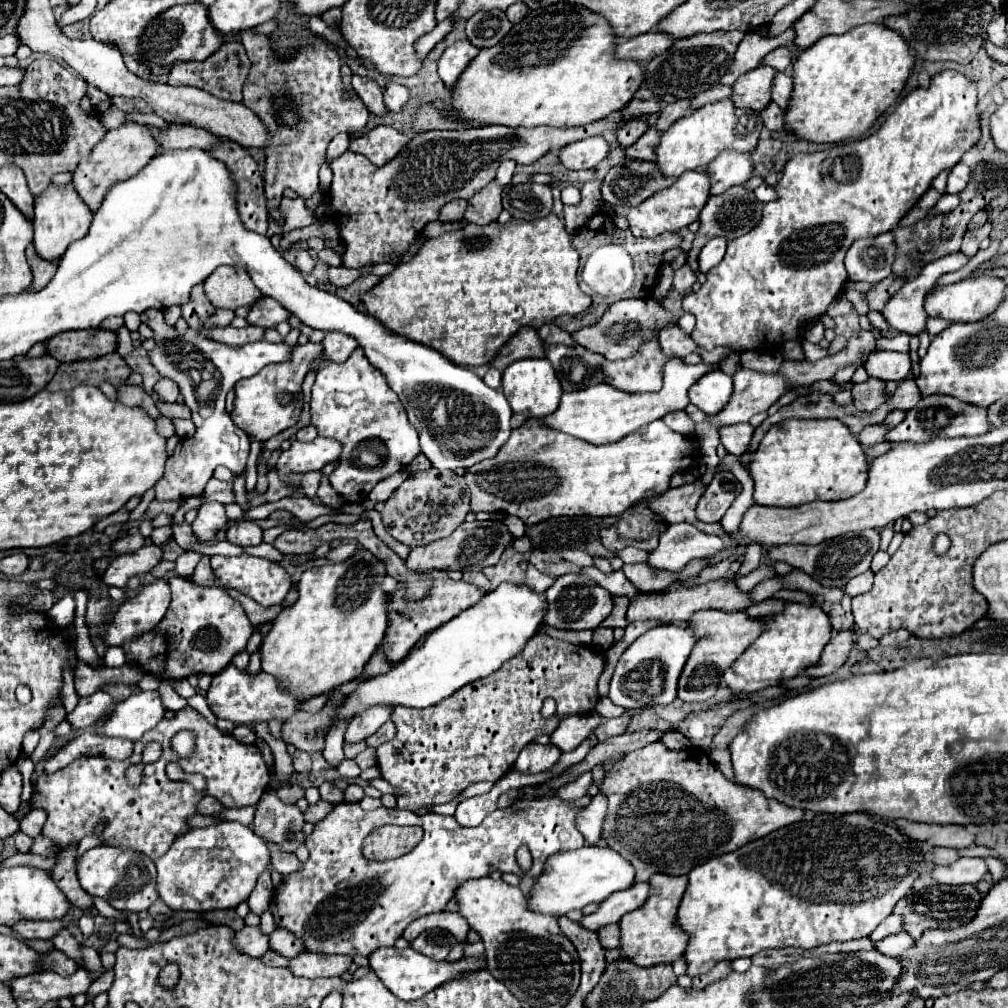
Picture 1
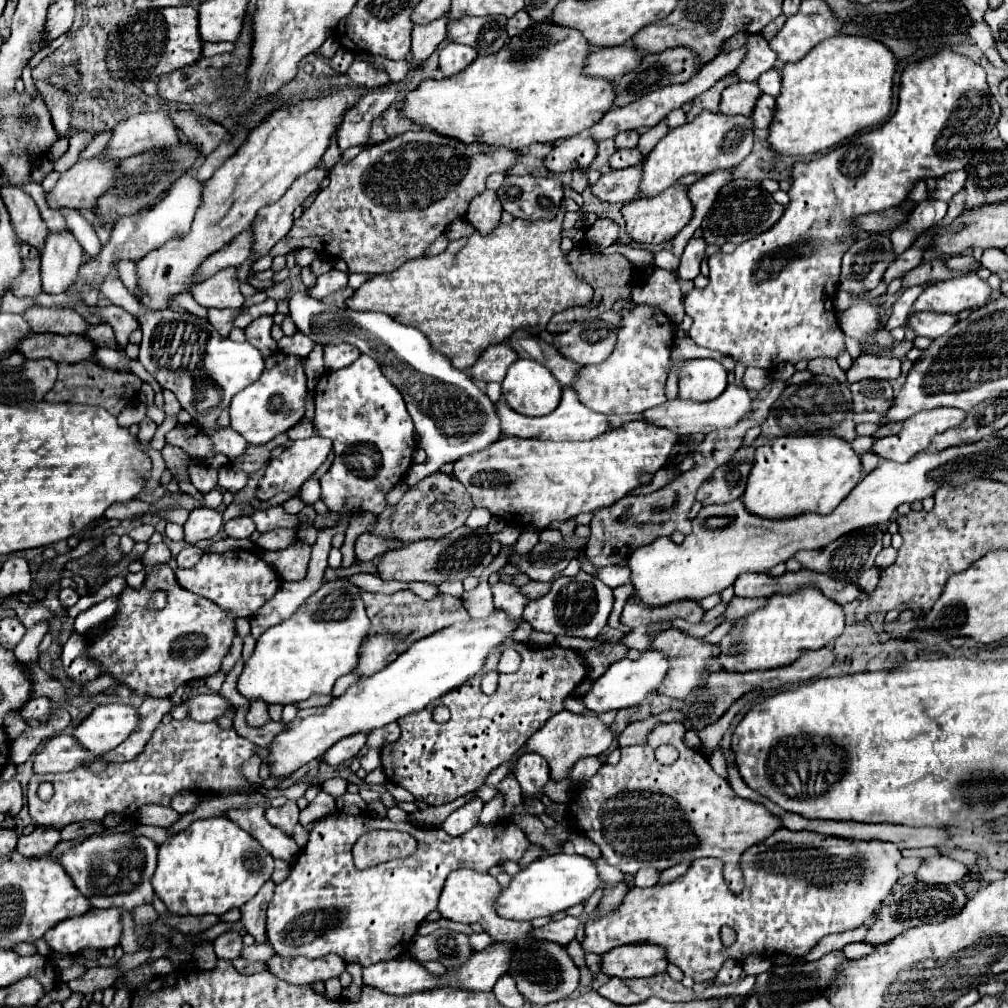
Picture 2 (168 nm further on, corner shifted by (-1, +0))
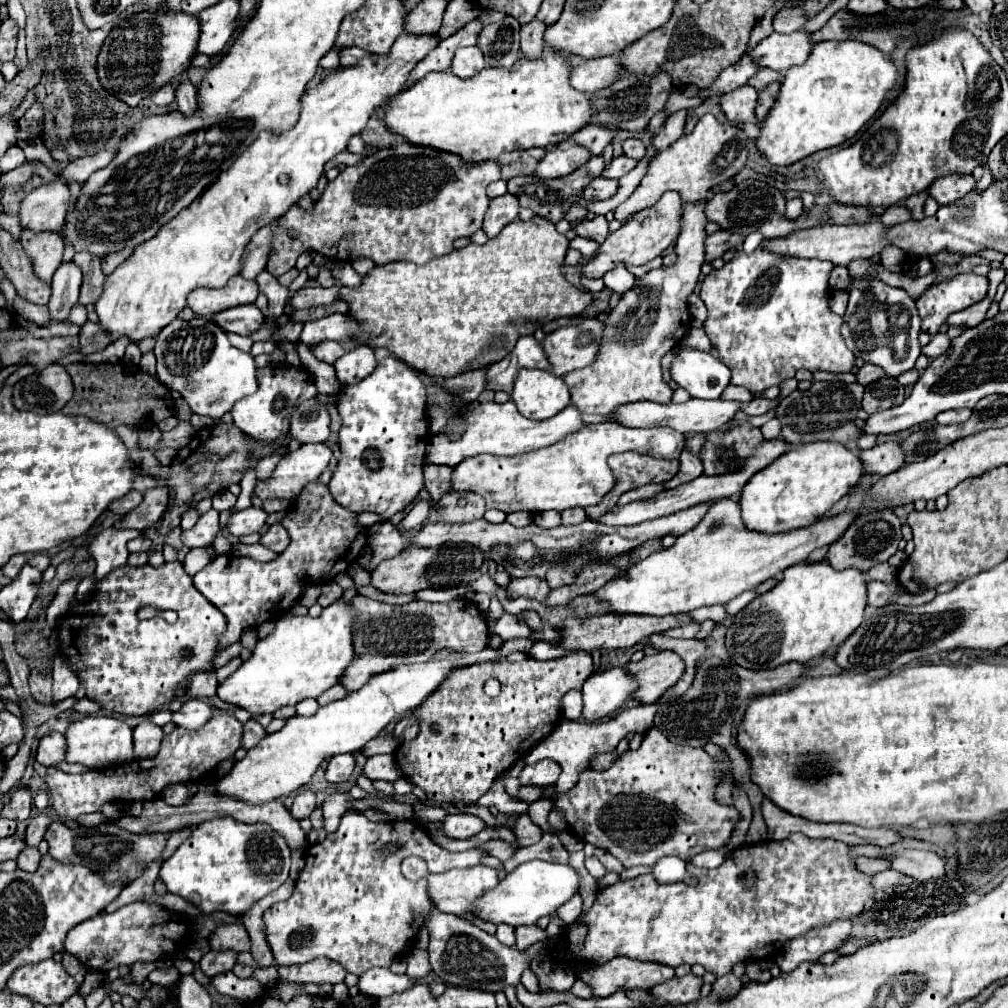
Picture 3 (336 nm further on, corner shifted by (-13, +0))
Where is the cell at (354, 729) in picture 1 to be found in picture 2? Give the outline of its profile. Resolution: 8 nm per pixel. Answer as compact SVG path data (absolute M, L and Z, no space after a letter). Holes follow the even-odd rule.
M349 735L347 739L341 739L323 755L323 763L331 767L339 767L341 763L349 761L353 755L359 753L359 749L365 745L365 739L367 735Z

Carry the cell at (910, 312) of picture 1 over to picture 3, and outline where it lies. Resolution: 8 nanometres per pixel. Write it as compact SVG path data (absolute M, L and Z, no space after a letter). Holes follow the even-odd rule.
M985 297L983 301L975 303L973 307L967 307L967 309L963 309L963 311L959 311L959 313L949 315L949 317L947 317L947 325L949 325L949 327L963 327L963 329L975 327L975 325L979 325L979 323L985 319L985 313L987 313L989 305L991 305L991 299Z

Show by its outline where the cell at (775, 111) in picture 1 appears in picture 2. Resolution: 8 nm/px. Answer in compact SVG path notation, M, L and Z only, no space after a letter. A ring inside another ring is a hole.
M759 95L757 103L755 103L755 109L751 113L751 119L755 123L757 129L767 129L771 119L773 119L773 113L775 113L775 97L771 95Z

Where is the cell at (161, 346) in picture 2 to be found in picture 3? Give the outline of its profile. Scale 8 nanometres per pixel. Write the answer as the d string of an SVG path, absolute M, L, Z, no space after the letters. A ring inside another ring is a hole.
M197 315L191 321L173 319L155 337L153 353L157 357L159 381L179 391L197 415L221 419L239 399L257 391L255 357L233 347L225 337L225 331L211 319Z

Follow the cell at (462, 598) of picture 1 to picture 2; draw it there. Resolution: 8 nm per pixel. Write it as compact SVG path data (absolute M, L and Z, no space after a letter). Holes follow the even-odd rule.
M363 591L361 599L365 603L367 615L371 619L371 629L359 649L359 663L355 667L357 677L365 677L365 675L373 675L373 673L381 671L385 665L389 665L401 653L405 653L415 641L469 619L469 613L463 607L461 599L443 595L443 593L437 593L433 599L423 601L421 597L417 597L411 591L399 591L393 595Z

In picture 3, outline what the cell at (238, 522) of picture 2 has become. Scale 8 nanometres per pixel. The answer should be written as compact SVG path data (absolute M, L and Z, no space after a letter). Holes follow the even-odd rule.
M245 509L245 511L237 511L233 513L233 517L227 523L227 529L231 535L241 537L241 535L251 535L257 533L267 521L267 513L263 509Z

